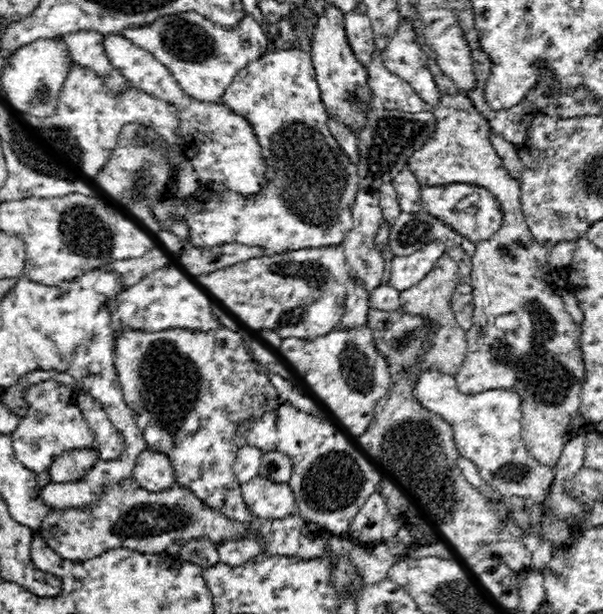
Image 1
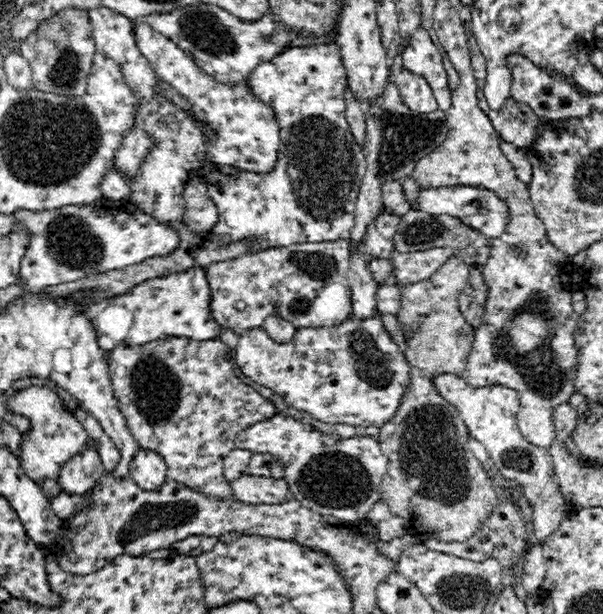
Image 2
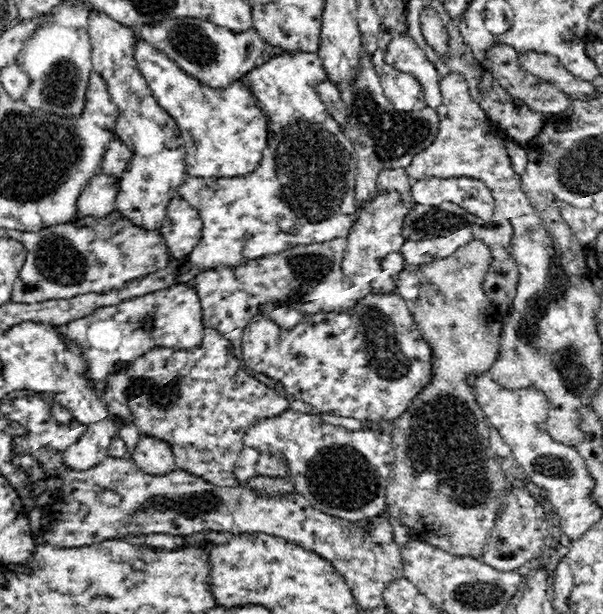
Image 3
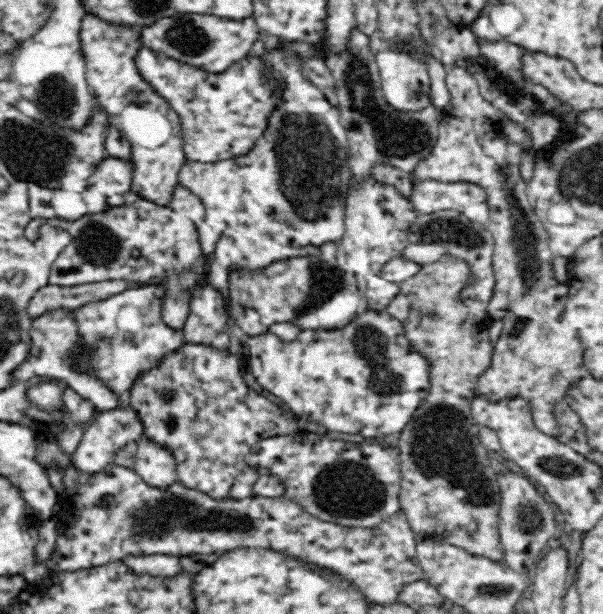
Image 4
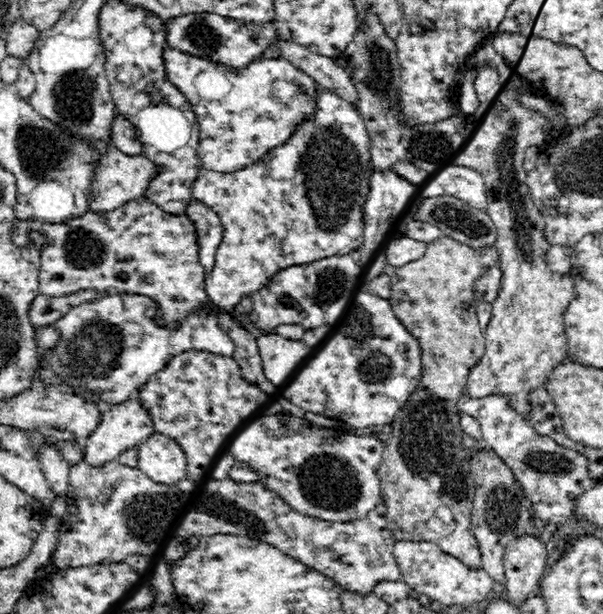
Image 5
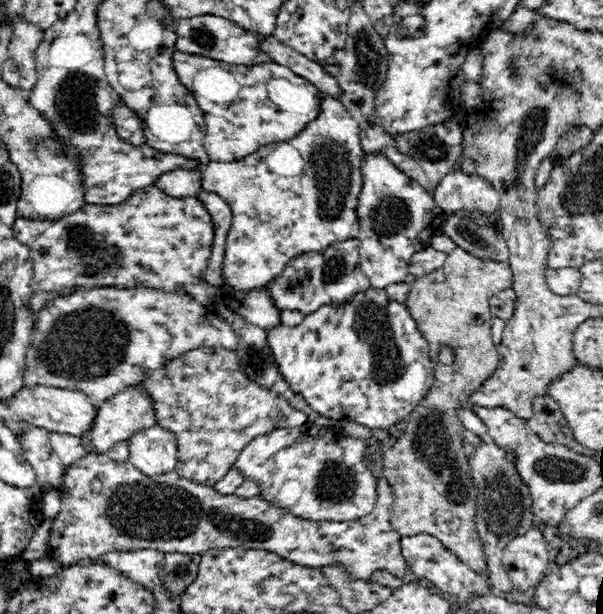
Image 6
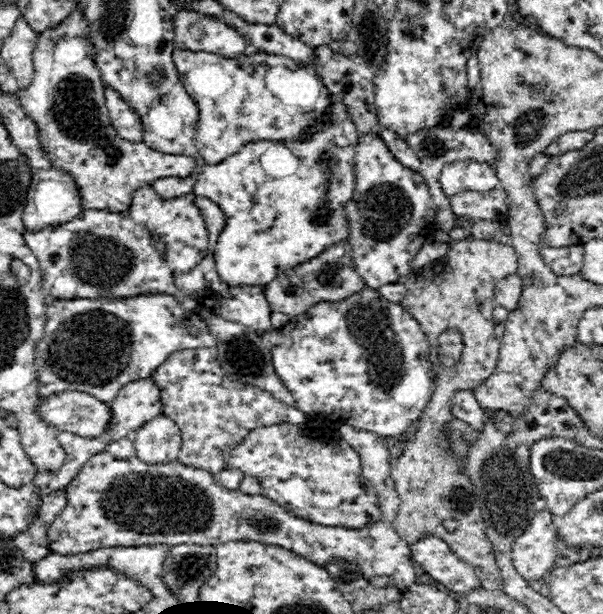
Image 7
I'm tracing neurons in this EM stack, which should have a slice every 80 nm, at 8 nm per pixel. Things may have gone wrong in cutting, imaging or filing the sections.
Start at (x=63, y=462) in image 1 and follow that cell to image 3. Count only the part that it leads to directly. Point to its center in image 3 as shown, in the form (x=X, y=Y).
(x=93, y=447)

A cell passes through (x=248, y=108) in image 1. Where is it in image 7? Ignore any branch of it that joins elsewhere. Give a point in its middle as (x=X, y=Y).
(x=274, y=224)

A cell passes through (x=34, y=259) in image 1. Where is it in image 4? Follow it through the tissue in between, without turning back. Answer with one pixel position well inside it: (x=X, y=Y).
(x=145, y=240)

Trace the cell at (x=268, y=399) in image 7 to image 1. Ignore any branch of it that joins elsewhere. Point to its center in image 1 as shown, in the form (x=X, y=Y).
(x=197, y=392)

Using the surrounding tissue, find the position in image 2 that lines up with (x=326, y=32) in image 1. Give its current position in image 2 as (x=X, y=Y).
(x=353, y=30)

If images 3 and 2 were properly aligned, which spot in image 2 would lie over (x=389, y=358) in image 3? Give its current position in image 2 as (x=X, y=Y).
(x=380, y=370)

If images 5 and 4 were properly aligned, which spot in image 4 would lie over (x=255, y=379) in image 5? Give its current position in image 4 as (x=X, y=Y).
(x=250, y=378)

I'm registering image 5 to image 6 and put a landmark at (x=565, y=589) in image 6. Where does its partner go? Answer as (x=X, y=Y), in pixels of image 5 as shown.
(x=569, y=585)

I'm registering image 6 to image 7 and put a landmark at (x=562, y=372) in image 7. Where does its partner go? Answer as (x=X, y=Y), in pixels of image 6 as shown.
(x=562, y=379)

